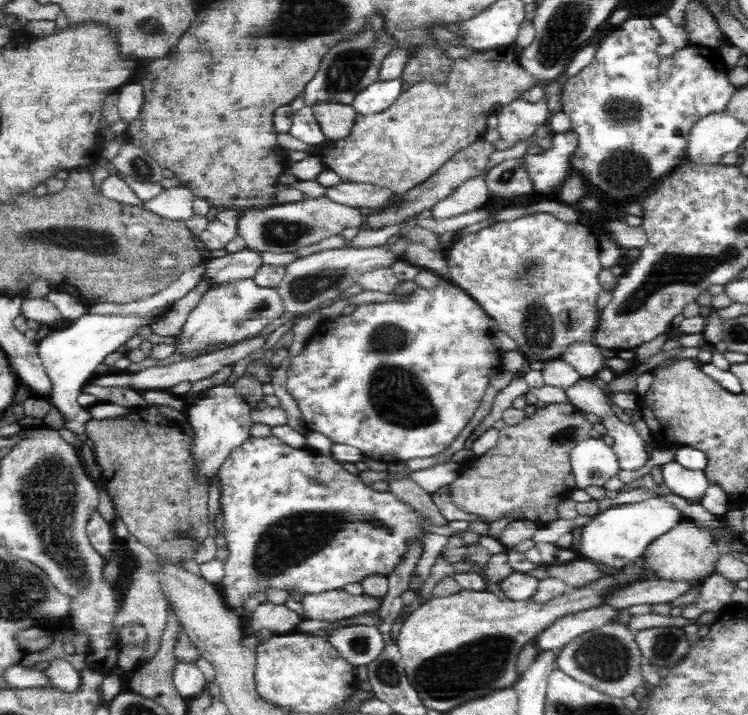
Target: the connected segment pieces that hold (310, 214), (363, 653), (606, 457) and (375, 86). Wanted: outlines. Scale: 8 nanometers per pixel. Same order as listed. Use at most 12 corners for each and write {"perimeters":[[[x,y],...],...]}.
{"perimeters":[[[321,197],[250,208],[237,234],[249,250],[290,254],[344,228],[358,208]],[[368,626],[340,628],[329,641],[353,666],[367,665],[386,648]],[[601,439],[569,450],[576,488],[603,486],[619,472]],[[402,75],[373,82],[353,96],[357,113],[382,112],[398,98]]]}

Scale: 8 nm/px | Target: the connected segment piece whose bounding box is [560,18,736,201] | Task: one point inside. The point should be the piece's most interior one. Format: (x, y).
(632, 110)

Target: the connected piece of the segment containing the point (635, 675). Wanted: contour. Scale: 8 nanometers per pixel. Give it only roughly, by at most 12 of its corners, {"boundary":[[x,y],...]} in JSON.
{"boundary":[[625,619],[563,646],[557,666],[621,699],[644,684]]}

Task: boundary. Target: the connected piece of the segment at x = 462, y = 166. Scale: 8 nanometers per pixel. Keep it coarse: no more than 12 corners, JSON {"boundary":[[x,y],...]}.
{"boundary":[[478,137],[424,184],[408,192],[408,206],[390,208],[374,228],[449,198],[458,186],[488,170],[492,143]]}

